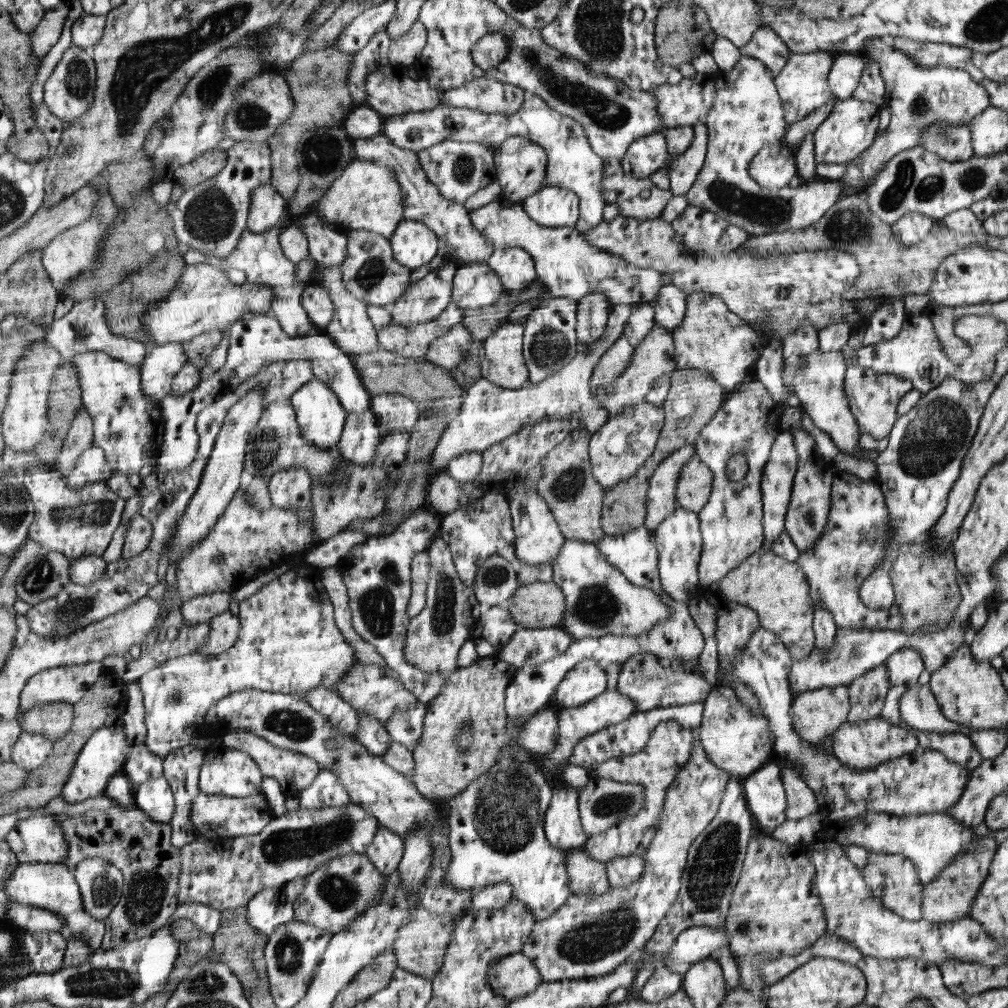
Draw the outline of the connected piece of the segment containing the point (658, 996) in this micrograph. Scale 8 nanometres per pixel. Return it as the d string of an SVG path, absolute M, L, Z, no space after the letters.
M658 964L653 975L642 988L641 1000L655 1003L670 998L682 988L683 978L680 977L681 974L667 969L663 964Z

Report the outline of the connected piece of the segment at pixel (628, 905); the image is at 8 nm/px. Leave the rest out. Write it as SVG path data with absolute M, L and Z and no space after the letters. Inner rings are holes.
M698 728L693 731L692 752L686 766L682 767L675 782L669 787L666 796L665 810L663 810L661 826L650 843L650 848L642 855L645 871L634 885L624 889L611 888L604 895L572 895L556 914L549 919L537 922L529 936L528 942L521 953L529 957L539 972L543 982L554 982L565 979L597 979L597 976L608 975L624 963L634 951L644 949L646 943L657 932L661 921L669 914L670 908L677 900L681 891L684 868L688 860L688 852L697 836L709 826L714 816L720 810L721 800L724 798L725 788L732 776L729 772L718 768L707 755Z

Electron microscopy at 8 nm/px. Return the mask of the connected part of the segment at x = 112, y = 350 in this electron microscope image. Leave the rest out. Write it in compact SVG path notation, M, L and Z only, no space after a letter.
M100 297L75 301L73 309L68 314L52 321L44 339L47 346L51 346L60 355L61 365L72 365L73 358L77 354L102 351L116 360L141 368L141 364L148 354L145 346L141 346L134 339L114 334L109 329L106 322L105 304Z

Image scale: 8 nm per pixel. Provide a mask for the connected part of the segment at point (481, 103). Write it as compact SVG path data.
M484 76L443 91L441 103L449 107L478 109L493 115L511 115L522 106L525 93L517 86Z

